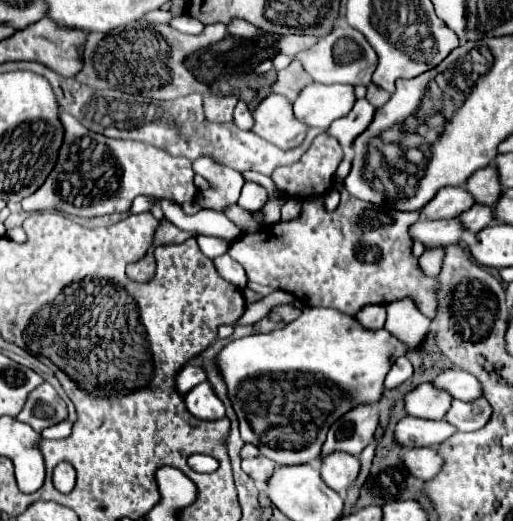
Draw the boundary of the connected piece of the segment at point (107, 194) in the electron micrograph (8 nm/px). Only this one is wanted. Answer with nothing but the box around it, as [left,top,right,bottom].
[21,112,195,216]

